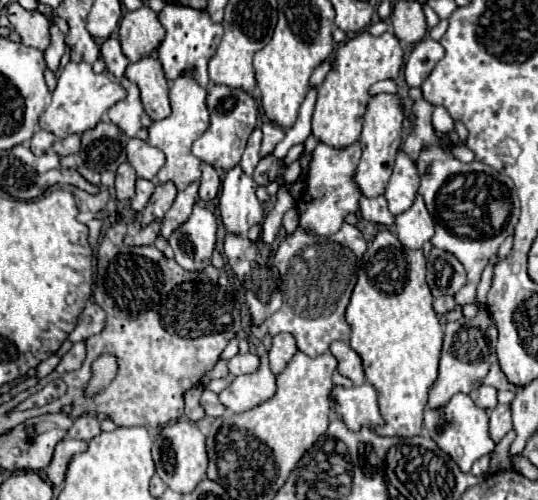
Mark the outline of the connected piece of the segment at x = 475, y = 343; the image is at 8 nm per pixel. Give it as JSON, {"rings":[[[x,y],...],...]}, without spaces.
{"rings":[[[480,310],[470,322],[448,322],[444,334],[446,336],[444,336],[442,358],[440,358],[440,374],[438,380],[434,382],[434,388],[430,390],[430,402],[428,402],[432,410],[446,406],[454,394],[458,392],[468,394],[472,388],[480,384],[490,384],[498,390],[516,390],[516,386],[512,386],[506,380],[504,372],[498,366],[496,324],[486,310]]]}

